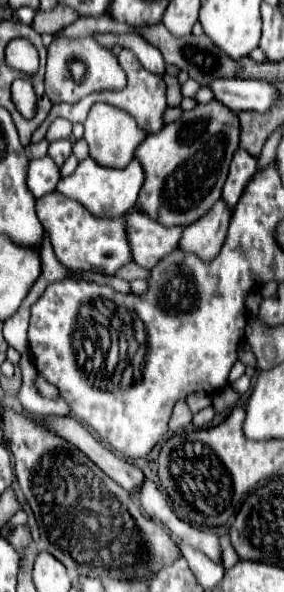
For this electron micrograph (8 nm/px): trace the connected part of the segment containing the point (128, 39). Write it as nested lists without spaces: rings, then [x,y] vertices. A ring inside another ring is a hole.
[[[96,34],[93,38],[98,44],[108,49],[112,49],[114,46],[127,47],[141,59],[141,63],[145,63],[145,67],[149,71],[155,71],[159,75],[165,73],[163,53],[136,34]]]

